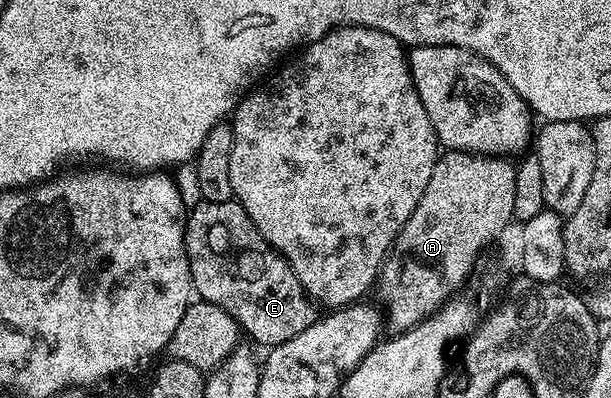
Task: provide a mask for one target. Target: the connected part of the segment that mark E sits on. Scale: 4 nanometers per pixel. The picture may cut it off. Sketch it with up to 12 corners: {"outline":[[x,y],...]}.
{"outline":[[241,203],[185,220],[194,292],[262,348],[313,300]]}

